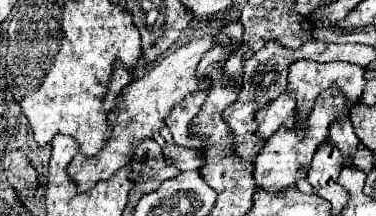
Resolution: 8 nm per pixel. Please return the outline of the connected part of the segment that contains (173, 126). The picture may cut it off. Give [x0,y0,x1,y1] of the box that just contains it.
[165,90,205,148]

